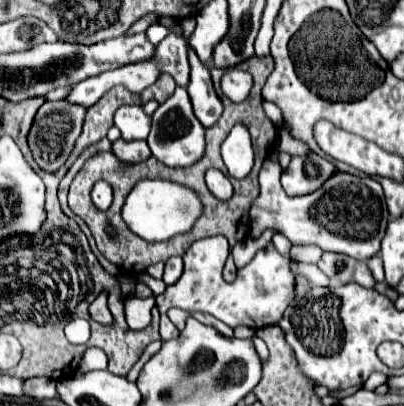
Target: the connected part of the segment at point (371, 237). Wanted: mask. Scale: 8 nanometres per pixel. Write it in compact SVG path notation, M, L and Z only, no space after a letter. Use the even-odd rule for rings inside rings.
M268 158L260 170L260 198L256 198L250 210L250 220L253 239L257 239L266 228L274 228L276 232L286 234L292 244L316 244L326 252L340 252L356 260L368 260L380 252L380 242L388 224L388 206L382 194L382 186L376 180L372 180L370 176L352 176L344 172L338 172L334 178L330 178L330 182L326 182L324 188L312 194L290 198L280 184L280 164Z

